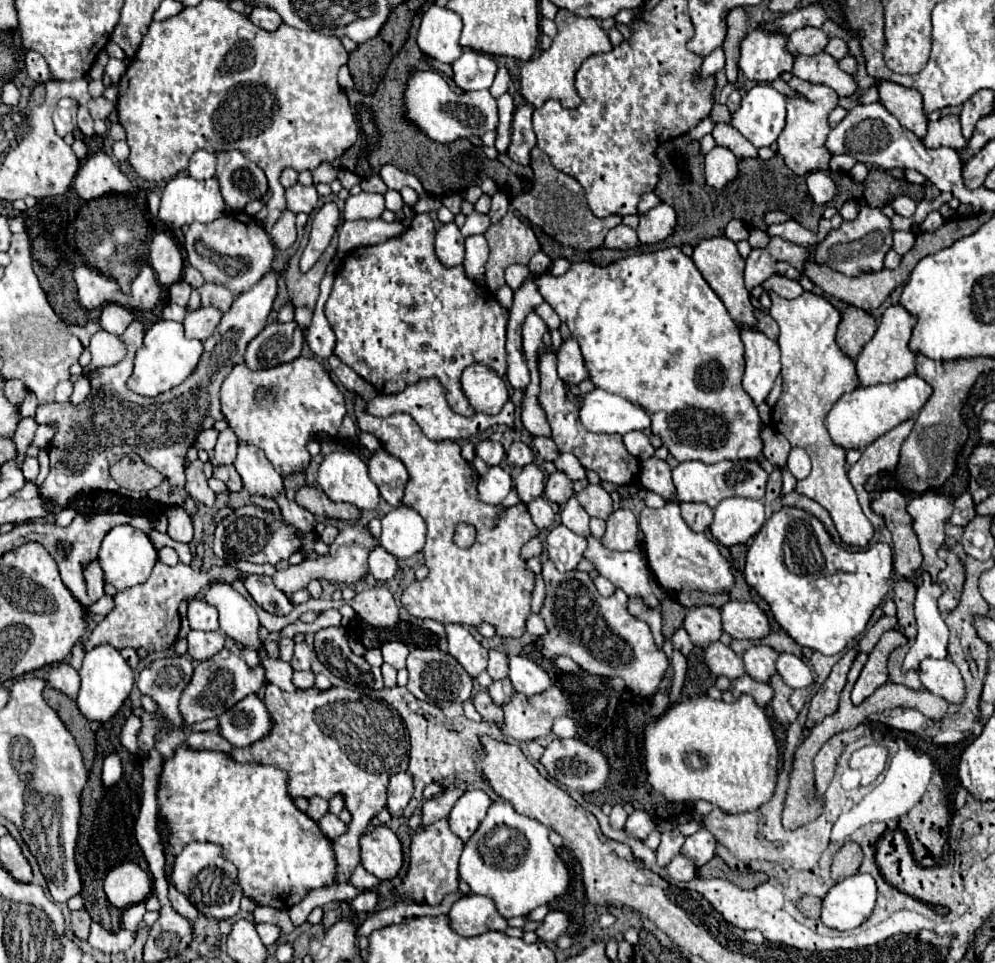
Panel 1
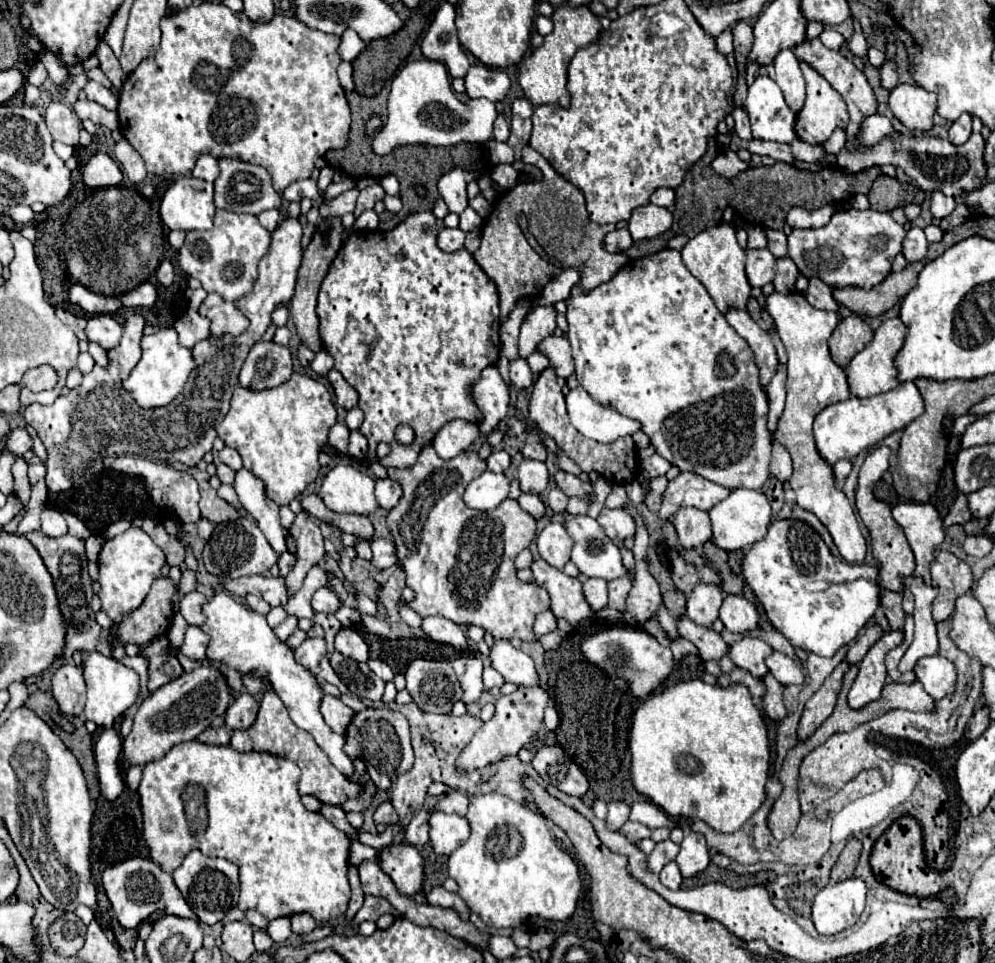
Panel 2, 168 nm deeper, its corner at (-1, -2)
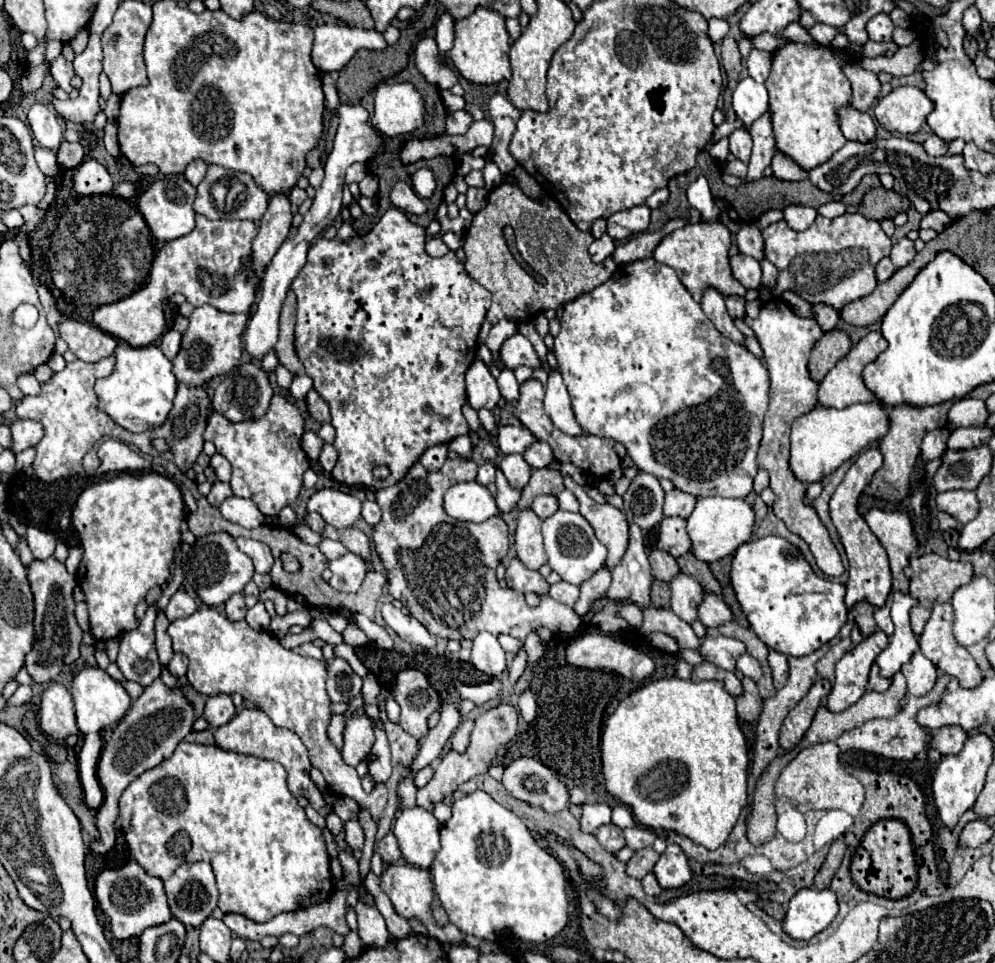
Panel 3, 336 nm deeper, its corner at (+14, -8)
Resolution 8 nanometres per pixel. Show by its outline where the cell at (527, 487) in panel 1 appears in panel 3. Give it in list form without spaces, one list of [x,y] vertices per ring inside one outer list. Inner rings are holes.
[[[504,455],[502,461],[498,463],[498,467],[506,475],[508,483],[518,491],[528,483],[530,471],[532,471],[532,467],[524,461],[522,455]]]

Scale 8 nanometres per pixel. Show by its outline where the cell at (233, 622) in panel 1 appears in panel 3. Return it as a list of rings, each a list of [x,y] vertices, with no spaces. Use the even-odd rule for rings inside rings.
[[[202,607],[186,619],[172,621],[168,625],[168,635],[172,637],[174,651],[180,651],[190,659],[186,677],[198,693],[202,693],[202,695],[240,693],[246,701],[250,701],[258,709],[262,709],[272,719],[272,723],[276,727],[290,729],[304,741],[304,745],[308,747],[312,767],[316,767],[324,775],[324,779],[326,779],[332,793],[336,793],[338,797],[354,799],[360,805],[360,809],[366,809],[372,815],[374,821],[380,819],[380,815],[386,807],[386,797],[388,797],[386,785],[378,783],[378,785],[374,785],[374,789],[370,793],[366,793],[360,785],[360,777],[358,777],[356,769],[344,763],[340,751],[336,749],[336,745],[328,737],[328,725],[332,721],[332,711],[330,711],[330,699],[328,699],[328,693],[326,693],[328,667],[326,667],[324,661],[302,657],[302,655],[298,655],[290,649],[284,649],[280,645],[280,641],[276,637],[272,637],[268,631],[254,631],[246,621],[232,623],[212,607]]]

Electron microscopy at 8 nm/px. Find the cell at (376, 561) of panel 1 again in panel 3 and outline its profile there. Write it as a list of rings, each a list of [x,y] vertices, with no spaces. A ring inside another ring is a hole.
[[[322,539],[318,549],[328,557],[328,559],[338,559],[342,555],[348,553],[348,549],[340,543],[340,541],[334,541],[334,539]]]

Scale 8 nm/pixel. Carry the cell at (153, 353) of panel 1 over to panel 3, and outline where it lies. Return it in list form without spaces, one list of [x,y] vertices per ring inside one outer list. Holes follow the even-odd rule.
[[[120,343],[116,347],[114,357],[116,365],[112,373],[96,381],[98,409],[104,411],[120,427],[134,433],[142,433],[164,425],[172,409],[172,401],[178,387],[176,377],[172,375],[170,359],[166,359],[166,355],[156,345],[136,349],[126,343]]]

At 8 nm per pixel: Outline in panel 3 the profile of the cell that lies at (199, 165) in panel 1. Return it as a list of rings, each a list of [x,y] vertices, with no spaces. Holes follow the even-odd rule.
[[[196,159],[196,161],[192,161],[192,163],[186,167],[184,175],[186,175],[186,179],[196,187],[196,185],[204,179],[206,169],[208,169],[208,165],[206,165],[202,159]]]

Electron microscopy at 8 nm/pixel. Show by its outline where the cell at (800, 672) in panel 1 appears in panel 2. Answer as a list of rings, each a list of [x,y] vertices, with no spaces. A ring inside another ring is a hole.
[[[771,653],[767,659],[765,659],[771,675],[783,683],[783,685],[803,685],[805,683],[805,675],[803,675],[803,669],[793,661],[789,659],[787,655],[783,653]]]

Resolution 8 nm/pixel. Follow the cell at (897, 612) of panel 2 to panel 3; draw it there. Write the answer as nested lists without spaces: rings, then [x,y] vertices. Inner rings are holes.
[[[866,601],[856,603],[856,605],[852,607],[852,611],[850,611],[850,615],[852,615],[852,619],[856,621],[862,637],[868,637],[868,635],[872,635],[872,633],[878,629],[872,613],[874,613],[874,607],[872,607],[870,603],[866,603]]]

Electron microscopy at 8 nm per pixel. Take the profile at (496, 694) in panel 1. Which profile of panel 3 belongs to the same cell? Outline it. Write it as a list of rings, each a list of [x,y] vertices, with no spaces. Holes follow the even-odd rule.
[[[530,633],[528,637],[526,637],[526,653],[528,653],[528,661],[534,665],[540,657],[542,657],[542,653],[544,653],[544,643],[538,639],[538,635],[536,633]]]

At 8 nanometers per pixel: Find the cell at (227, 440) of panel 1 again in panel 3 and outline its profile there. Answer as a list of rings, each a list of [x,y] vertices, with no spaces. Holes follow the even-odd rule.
[[[216,453],[212,457],[212,463],[210,465],[214,467],[214,471],[216,471],[216,475],[218,475],[220,481],[230,481],[230,463],[228,463],[226,457],[222,457],[220,453]]]

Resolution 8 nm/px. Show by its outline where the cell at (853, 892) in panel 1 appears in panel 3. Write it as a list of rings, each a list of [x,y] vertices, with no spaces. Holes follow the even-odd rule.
[[[800,889],[788,903],[782,921],[784,933],[792,939],[812,939],[838,915],[838,899],[830,889]]]

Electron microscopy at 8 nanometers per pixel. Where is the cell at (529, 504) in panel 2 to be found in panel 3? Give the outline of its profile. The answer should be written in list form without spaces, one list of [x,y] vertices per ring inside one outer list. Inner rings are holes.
[[[500,469],[496,473],[496,487],[498,487],[498,491],[496,491],[496,507],[498,507],[500,513],[508,513],[510,509],[516,507],[516,503],[520,499],[520,491],[516,491],[516,489],[512,489],[508,485],[508,481],[506,481],[506,477],[504,477],[504,473]]]

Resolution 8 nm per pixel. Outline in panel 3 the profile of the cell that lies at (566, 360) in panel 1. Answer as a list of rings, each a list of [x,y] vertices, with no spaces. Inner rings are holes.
[[[514,333],[512,337],[508,337],[502,343],[500,363],[508,369],[516,369],[516,367],[522,367],[522,365],[528,365],[532,369],[540,367],[540,359],[538,359],[532,343],[520,333]]]

